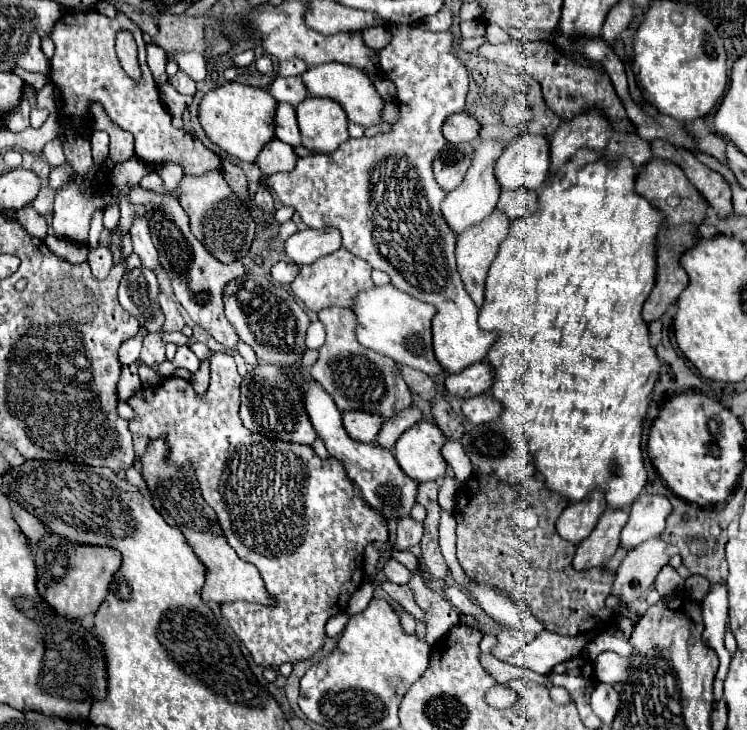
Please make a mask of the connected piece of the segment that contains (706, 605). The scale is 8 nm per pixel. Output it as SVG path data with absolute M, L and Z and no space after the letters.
M724 582L710 586L708 594L702 600L702 616L704 616L702 640L720 658L713 688L715 700L719 700L723 695L724 678L730 664L730 654L724 648L724 632L728 624L728 588Z

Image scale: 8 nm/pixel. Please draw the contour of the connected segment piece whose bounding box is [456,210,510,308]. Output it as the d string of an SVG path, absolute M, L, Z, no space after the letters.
M492 212L482 224L466 230L460 238L458 238L458 244L456 244L456 266L458 266L458 272L460 272L460 278L464 282L464 288L466 292L470 294L470 298L474 300L474 304L480 308L482 302L484 302L484 280L486 280L486 274L488 274L488 268L492 264L492 260L496 258L496 252L498 252L498 244L500 240L504 240L504 236L508 236L508 228L510 228L510 222L508 218L504 218L504 214L500 216L500 212Z

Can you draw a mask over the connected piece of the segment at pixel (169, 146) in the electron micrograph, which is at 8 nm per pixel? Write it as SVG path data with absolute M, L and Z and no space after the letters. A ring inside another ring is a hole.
M66 10L64 16L54 24L50 38L56 44L56 52L50 60L50 82L60 92L60 124L72 134L86 134L90 124L90 108L94 102L100 102L108 118L126 132L132 132L136 138L136 156L152 166L154 170L166 164L178 164L184 174L202 176L204 172L220 172L222 164L216 154L198 142L192 132L176 130L170 124L170 112L160 100L160 90L152 78L152 72L146 64L146 42L142 30L134 20L124 12L118 12L114 18L108 18L96 10L74 12ZM118 30L130 30L138 46L138 60L142 70L146 70L142 82L134 82L122 68L116 50L114 38Z

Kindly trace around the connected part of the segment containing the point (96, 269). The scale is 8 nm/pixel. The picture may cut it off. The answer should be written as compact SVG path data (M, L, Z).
M100 244L100 248L94 250L94 254L98 254L98 258L90 258L90 268L92 268L92 274L96 274L96 280L106 280L108 278L108 272L112 270L112 254L108 248L104 248L104 244Z

